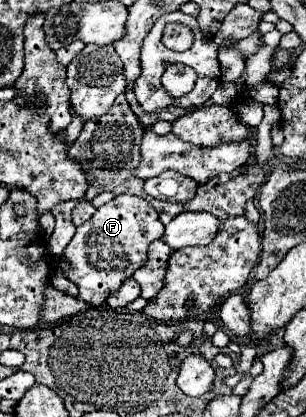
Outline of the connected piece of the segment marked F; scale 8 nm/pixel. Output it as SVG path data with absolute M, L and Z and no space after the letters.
M119 195L99 207L87 223L77 227L75 237L63 251L63 257L73 267L65 277L79 287L79 299L97 307L105 303L111 291L117 291L123 279L131 277L133 271L147 261L149 243L159 239L163 231L165 227L159 215L155 215L155 209L145 199L137 195Z

